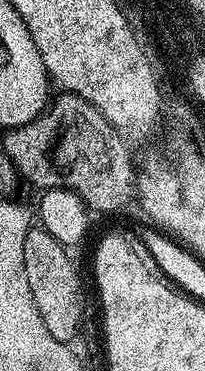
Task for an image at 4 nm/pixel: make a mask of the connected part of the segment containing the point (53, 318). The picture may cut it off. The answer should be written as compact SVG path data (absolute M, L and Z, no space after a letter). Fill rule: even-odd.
M39 225L29 226L26 245L22 245L22 261L26 261L26 281L34 293L34 305L50 329L50 337L60 343L71 344L80 331L84 319L84 291L80 288L80 275L72 264L69 248L63 247L50 233Z

